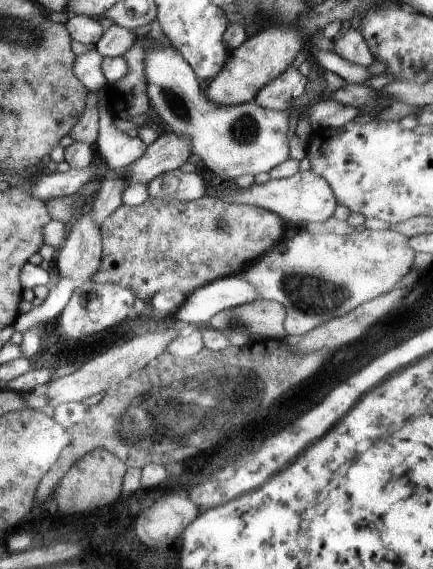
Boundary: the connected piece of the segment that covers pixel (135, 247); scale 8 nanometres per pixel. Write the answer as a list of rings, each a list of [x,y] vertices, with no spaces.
[[[206,196],[190,200],[189,202],[181,202],[173,199],[158,199],[155,197],[147,197],[141,204],[128,207],[120,204],[107,218],[103,219],[100,224],[103,231],[103,249],[101,256],[101,264],[95,271],[93,277],[90,278],[94,283],[111,283],[112,285],[121,285],[122,287],[130,288],[137,299],[145,302],[147,305],[150,298],[155,296],[160,290],[179,289],[183,294],[188,295],[192,290],[195,290],[201,285],[207,284],[219,277],[228,277],[233,274],[240,274],[247,264],[255,261],[283,236],[283,221],[278,214],[267,212],[263,207],[255,208],[248,204],[233,204],[224,203],[219,199],[212,199]]]

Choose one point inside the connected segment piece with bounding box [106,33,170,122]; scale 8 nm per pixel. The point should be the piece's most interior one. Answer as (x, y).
(126, 97)

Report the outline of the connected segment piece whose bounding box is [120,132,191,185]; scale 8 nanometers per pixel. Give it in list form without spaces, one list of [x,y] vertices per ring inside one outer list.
[[[163,134],[147,145],[146,151],[128,165],[120,168],[120,172],[126,177],[126,184],[148,182],[158,176],[178,169],[188,161],[190,143],[182,135]]]

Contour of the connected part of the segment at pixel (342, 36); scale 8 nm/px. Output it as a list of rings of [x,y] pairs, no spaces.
[[[350,27],[343,33],[337,33],[329,40],[332,44],[333,54],[350,63],[368,67],[374,61],[363,35],[355,27]]]

